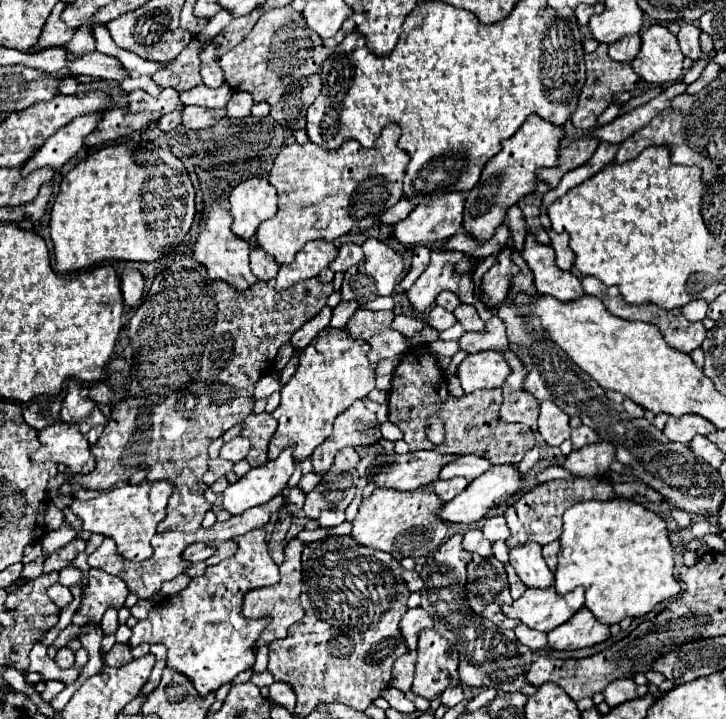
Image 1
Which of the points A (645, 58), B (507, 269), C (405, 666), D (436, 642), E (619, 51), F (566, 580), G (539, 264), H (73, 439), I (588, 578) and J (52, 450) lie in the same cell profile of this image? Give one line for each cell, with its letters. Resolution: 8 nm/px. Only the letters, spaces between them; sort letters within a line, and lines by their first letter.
A
B
C
D
E
F I
G
H J

